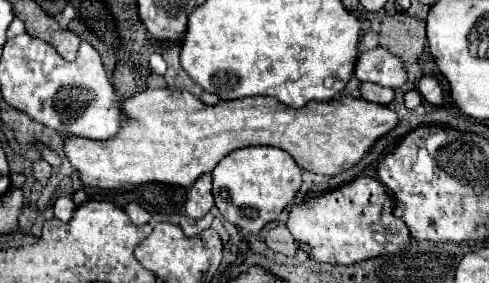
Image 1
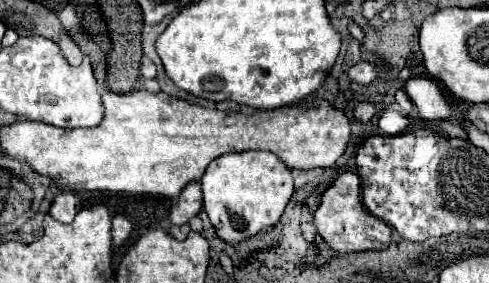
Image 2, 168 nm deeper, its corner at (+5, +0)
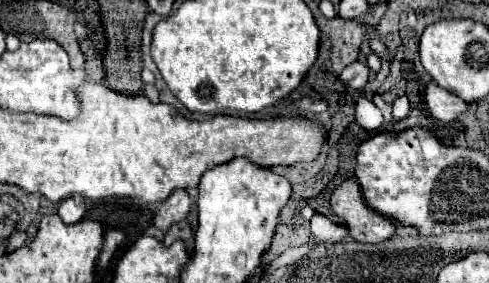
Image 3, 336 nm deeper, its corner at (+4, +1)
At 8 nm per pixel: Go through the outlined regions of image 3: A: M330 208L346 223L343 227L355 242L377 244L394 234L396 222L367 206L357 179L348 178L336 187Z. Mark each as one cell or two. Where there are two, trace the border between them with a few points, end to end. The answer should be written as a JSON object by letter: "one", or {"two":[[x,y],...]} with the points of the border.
{"A":"one"}

